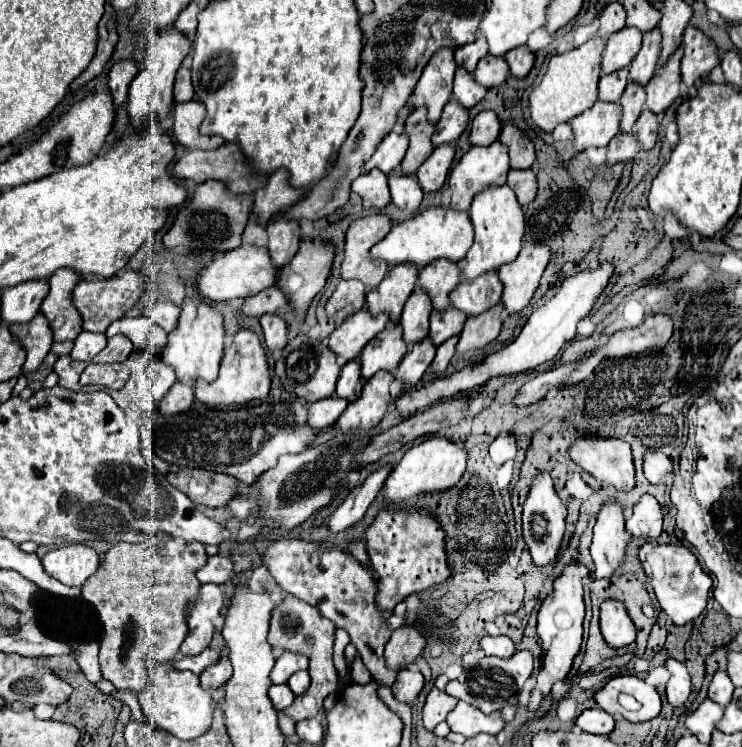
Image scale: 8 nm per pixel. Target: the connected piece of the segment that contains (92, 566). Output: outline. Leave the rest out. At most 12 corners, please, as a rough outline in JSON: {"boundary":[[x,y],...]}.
{"boundary":[[77,543],[49,551],[47,575],[79,587],[97,571],[99,555]]}

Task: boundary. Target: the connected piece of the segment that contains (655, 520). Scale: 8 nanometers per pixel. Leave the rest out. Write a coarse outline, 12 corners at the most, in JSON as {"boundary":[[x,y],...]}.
{"boundary":[[643,495],[631,509],[627,531],[657,541],[663,507],[653,495]]}

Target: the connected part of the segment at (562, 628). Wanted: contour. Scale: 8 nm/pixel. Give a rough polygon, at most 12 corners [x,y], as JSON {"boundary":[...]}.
{"boundary":[[571,563],[539,609],[543,667],[529,707],[563,681],[583,637],[589,569]]}

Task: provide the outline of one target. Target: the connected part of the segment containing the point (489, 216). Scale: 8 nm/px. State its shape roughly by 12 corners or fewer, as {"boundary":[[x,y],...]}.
{"boundary":[[509,185],[471,203],[475,241],[463,261],[473,279],[517,259],[525,215]]}

